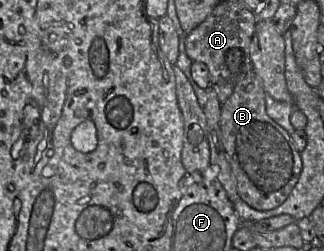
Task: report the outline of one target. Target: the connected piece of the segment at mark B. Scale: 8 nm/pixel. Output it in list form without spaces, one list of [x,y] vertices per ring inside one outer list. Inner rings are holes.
[[[254,70],[234,85],[231,96],[221,106],[220,129],[223,145],[237,183],[240,198],[252,208],[266,211],[280,206],[289,197],[302,171],[302,158],[291,135],[266,113],[266,92]]]

